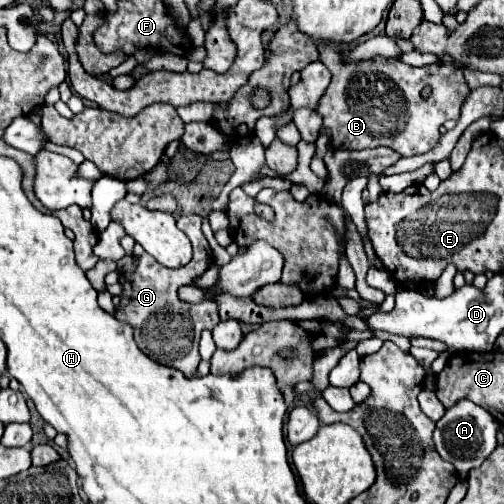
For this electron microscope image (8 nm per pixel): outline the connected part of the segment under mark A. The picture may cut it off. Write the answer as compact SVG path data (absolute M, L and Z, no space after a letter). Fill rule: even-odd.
M461 399L451 409L447 409L445 415L437 421L437 427L433 433L435 449L445 461L449 461L457 469L461 477L465 477L469 469L481 465L497 447L497 431L499 431L499 423L487 409L475 405L473 401Z

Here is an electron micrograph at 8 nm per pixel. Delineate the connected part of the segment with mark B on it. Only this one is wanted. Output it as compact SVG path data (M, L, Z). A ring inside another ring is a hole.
M319 45L319 57L333 73L333 79L319 99L317 113L323 119L323 133L327 133L333 149L367 149L367 147L391 147L403 157L431 151L439 143L439 127L459 117L469 87L463 73L447 63L433 63L423 67L411 67L401 61L375 57L361 63L343 65L339 53L329 45ZM431 85L431 97L423 99L419 91Z

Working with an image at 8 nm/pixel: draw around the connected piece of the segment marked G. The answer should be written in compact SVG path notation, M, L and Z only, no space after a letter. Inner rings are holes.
M187 215L177 219L177 227L181 227L181 231L191 239L193 245L193 259L181 269L167 269L159 265L153 257L145 257L145 253L137 257L137 269L133 273L121 275L123 295L115 313L119 321L129 323L133 327L137 347L147 357L151 357L161 365L169 365L181 371L187 379L197 377L197 365L201 361L199 357L201 331L213 329L221 321L215 303L205 301L201 305L189 305L181 303L177 297L177 289L185 283L191 283L197 275L201 275L211 261L211 247L201 231L201 223L203 217L199 215Z

